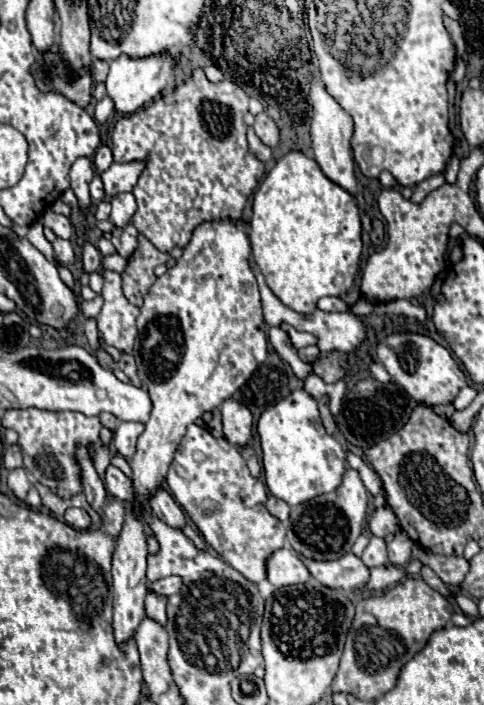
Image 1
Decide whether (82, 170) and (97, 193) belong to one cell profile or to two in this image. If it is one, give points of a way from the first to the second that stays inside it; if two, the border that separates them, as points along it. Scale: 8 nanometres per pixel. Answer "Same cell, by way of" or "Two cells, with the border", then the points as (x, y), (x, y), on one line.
Two cells, with the border (94, 206), (92, 202), (92, 197), (90, 196), (89, 187), (90, 182), (93, 180), (93, 177), (95, 176), (96, 172)

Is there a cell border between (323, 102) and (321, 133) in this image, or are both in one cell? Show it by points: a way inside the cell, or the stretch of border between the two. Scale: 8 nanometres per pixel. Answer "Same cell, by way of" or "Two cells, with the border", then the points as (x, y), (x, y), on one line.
Same cell, by way of (325, 119)

